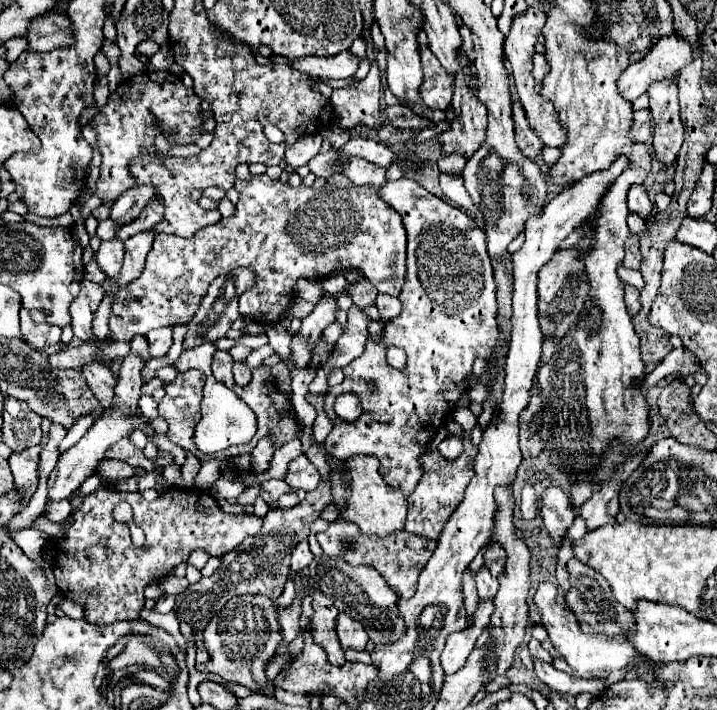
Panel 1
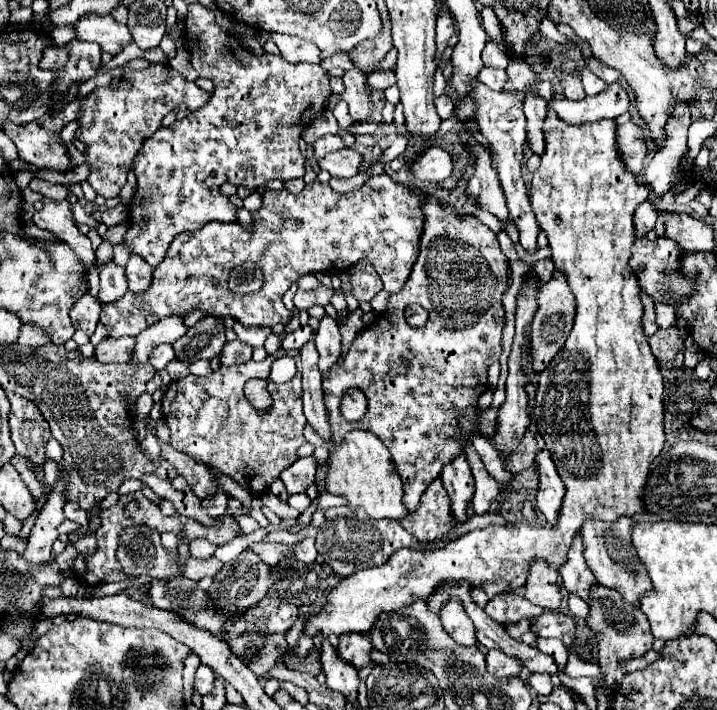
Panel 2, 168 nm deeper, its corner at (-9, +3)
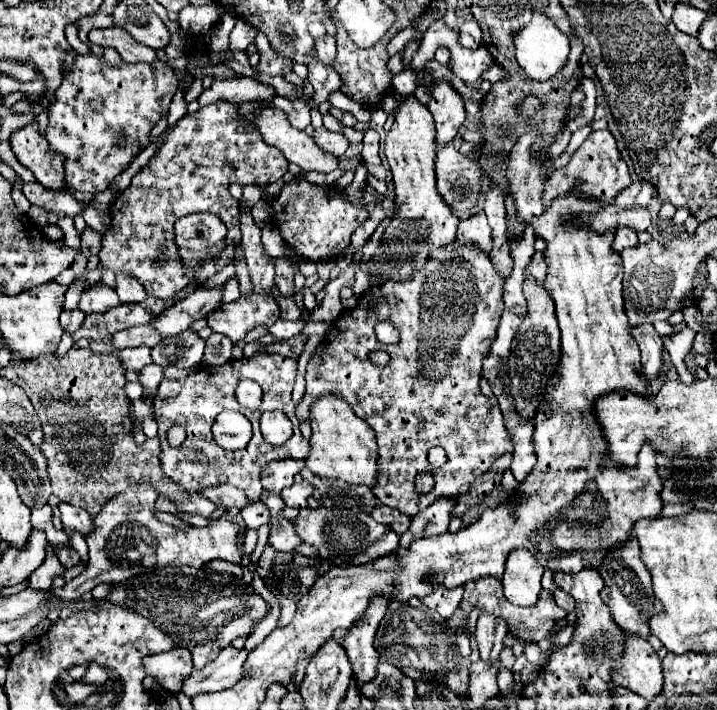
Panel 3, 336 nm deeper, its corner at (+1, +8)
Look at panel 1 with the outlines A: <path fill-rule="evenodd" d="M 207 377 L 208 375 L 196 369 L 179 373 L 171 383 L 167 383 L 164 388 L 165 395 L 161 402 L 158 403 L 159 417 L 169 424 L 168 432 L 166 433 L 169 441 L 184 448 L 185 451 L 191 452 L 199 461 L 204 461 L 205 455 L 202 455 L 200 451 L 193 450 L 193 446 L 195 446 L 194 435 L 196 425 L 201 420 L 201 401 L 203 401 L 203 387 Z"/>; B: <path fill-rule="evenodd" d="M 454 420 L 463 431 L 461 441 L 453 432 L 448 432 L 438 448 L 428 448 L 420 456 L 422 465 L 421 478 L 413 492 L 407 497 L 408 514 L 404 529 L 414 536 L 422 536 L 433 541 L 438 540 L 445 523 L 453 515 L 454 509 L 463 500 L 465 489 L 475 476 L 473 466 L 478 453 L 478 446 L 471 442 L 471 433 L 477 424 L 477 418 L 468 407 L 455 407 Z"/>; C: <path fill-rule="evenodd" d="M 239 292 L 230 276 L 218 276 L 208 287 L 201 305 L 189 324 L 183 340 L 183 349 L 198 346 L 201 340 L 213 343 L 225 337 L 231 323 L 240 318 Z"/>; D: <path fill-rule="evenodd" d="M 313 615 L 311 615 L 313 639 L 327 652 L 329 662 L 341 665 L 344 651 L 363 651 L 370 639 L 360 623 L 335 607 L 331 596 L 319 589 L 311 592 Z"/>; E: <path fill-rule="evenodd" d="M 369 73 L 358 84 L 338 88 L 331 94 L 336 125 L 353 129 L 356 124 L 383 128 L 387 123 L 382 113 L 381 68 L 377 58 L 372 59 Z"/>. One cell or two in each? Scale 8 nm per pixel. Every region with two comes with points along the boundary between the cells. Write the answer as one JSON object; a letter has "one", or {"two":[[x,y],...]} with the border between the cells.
{"A":"one","B":{"two":[[462,441],[462,451],[454,459],[446,459],[438,451],[438,448]]},"C":"one","D":{"two":[[339,613],[335,620],[334,629],[340,646],[344,650]]},"E":"one"}

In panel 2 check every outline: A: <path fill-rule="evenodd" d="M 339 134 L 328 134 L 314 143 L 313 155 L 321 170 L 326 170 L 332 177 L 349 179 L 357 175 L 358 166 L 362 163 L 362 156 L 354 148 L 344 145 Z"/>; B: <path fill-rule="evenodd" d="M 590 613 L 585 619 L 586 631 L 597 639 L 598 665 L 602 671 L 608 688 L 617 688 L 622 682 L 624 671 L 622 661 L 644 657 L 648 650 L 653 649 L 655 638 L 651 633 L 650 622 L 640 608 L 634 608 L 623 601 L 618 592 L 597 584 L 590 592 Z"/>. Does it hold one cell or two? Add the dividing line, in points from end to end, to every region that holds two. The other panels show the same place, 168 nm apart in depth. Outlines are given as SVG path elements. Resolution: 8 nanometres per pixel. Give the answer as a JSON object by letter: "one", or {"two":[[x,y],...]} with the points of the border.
{"A":{"two":[[344,146],[330,152],[317,160]]},"B":"one"}

